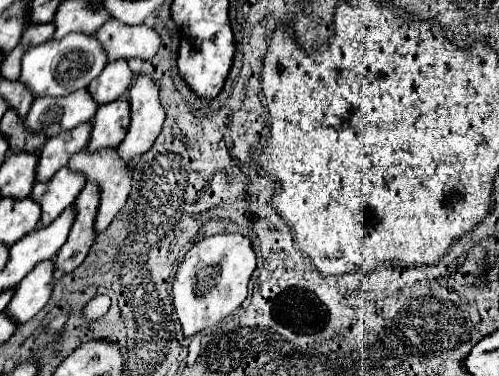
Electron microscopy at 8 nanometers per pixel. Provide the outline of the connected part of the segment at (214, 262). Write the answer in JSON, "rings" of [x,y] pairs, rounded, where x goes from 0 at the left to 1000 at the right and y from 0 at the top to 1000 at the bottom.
{"rings":[[[439,620],[391,646],[359,699],[347,753],[347,806],[367,864],[367,891],[383,896],[463,838],[495,790],[495,758],[511,705],[503,636],[483,620]]]}

